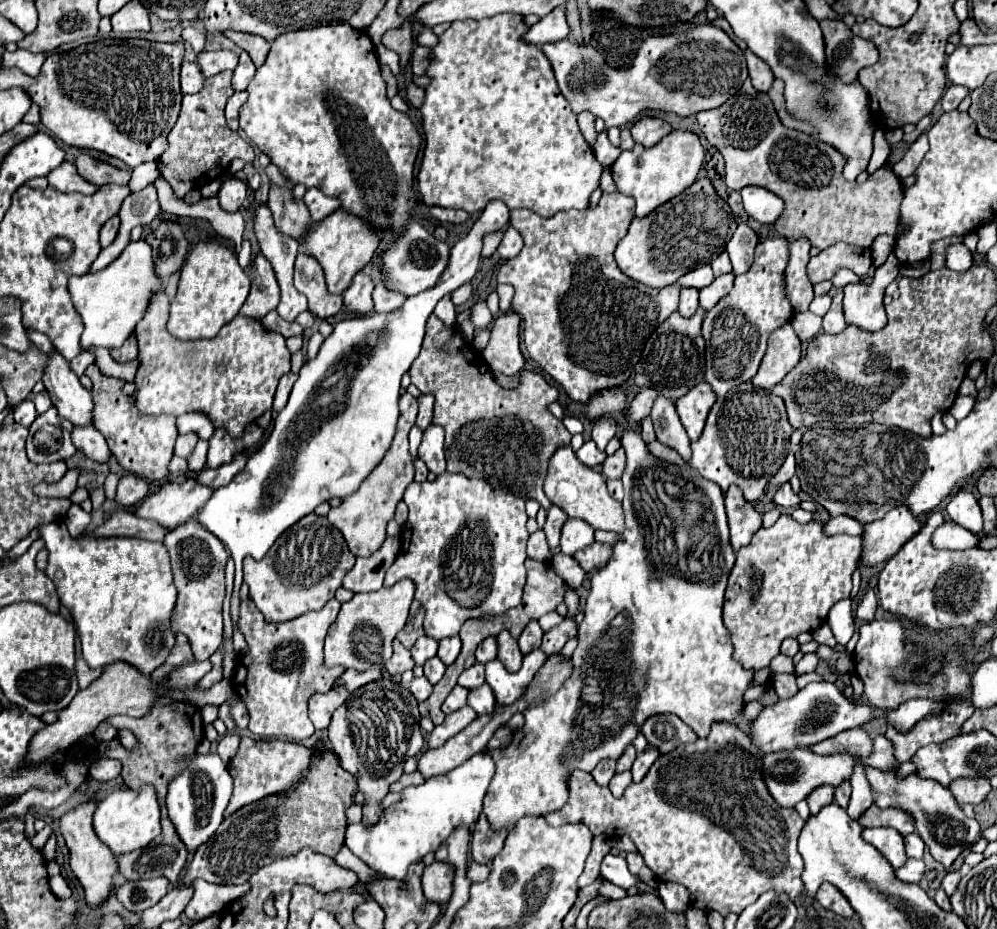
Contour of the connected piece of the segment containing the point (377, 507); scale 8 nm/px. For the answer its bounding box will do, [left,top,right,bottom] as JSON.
[327,391,417,557]

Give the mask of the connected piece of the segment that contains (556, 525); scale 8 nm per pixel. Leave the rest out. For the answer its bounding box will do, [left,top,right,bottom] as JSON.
[545,507,567,547]

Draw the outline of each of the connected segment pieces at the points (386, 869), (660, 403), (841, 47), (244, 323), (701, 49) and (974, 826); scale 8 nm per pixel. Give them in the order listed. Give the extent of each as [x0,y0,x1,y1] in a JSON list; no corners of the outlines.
[[345,753,493,881],[651,397,691,463],[819,19,877,81],[135,295,291,439],[541,25,747,165],[867,769,981,869]]

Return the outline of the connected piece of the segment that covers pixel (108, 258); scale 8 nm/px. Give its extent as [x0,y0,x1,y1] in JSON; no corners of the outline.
[89,185,159,273]

